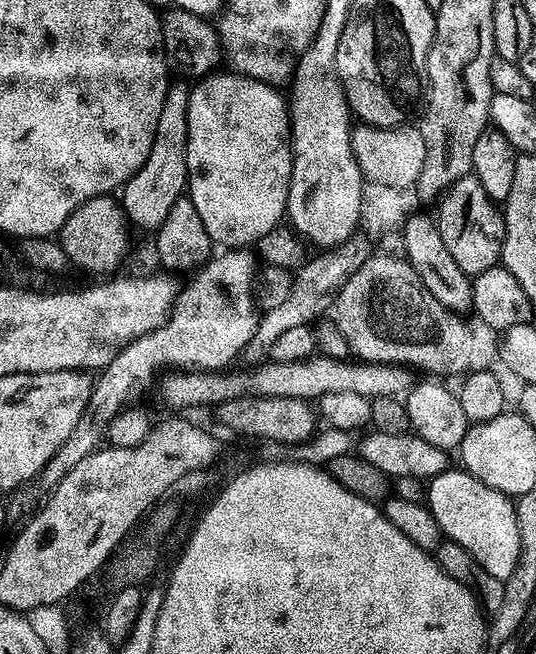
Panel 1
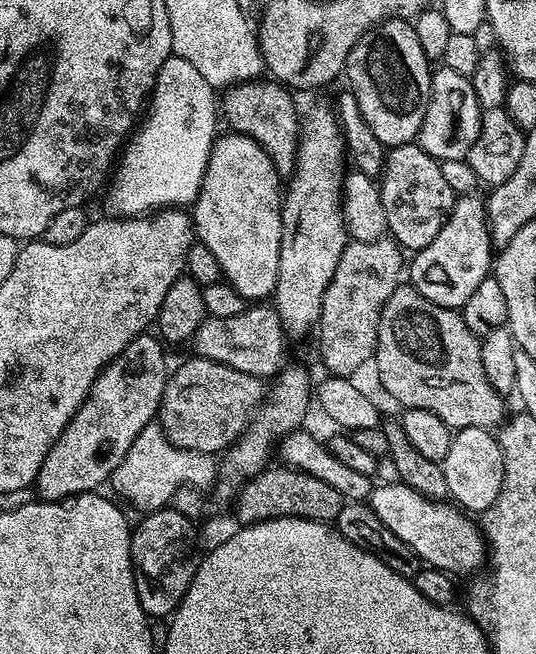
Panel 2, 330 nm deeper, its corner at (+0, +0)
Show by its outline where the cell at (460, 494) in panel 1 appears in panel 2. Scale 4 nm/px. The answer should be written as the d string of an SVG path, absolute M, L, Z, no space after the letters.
M380 482L373 487L370 506L374 514L378 514L378 518L382 518L382 522L386 522L386 526L390 526L390 530L394 530L394 534L398 534L398 538L402 538L402 542L406 542L406 546L410 546L427 567L437 568L456 578L467 572L479 573L485 567L486 541L480 525L455 503L431 500L401 482Z

